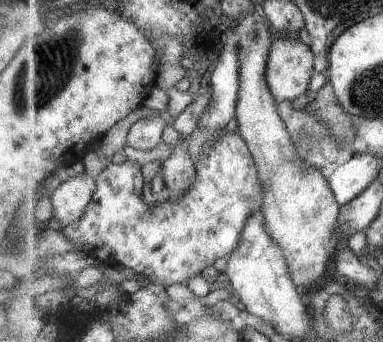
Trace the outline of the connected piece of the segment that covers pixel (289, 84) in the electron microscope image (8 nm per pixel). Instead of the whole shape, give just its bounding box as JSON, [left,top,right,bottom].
[266,37,314,103]

